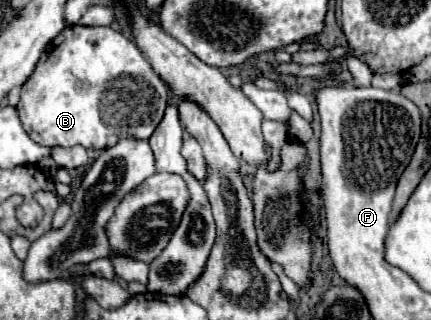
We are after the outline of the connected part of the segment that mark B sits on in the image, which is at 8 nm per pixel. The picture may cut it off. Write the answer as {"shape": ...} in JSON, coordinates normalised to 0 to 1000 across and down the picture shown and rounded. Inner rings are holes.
{"shape":[[[158,78],[107,147],[74,241],[51,266],[51,297],[37,341],[60,416],[93,453],[190,453],[200,466],[246,466],[278,428],[343,434],[357,416],[362,391],[376,378],[385,328],[390,272],[348,209],[311,128],[288,116],[278,97],[265,97],[260,84]]]}

